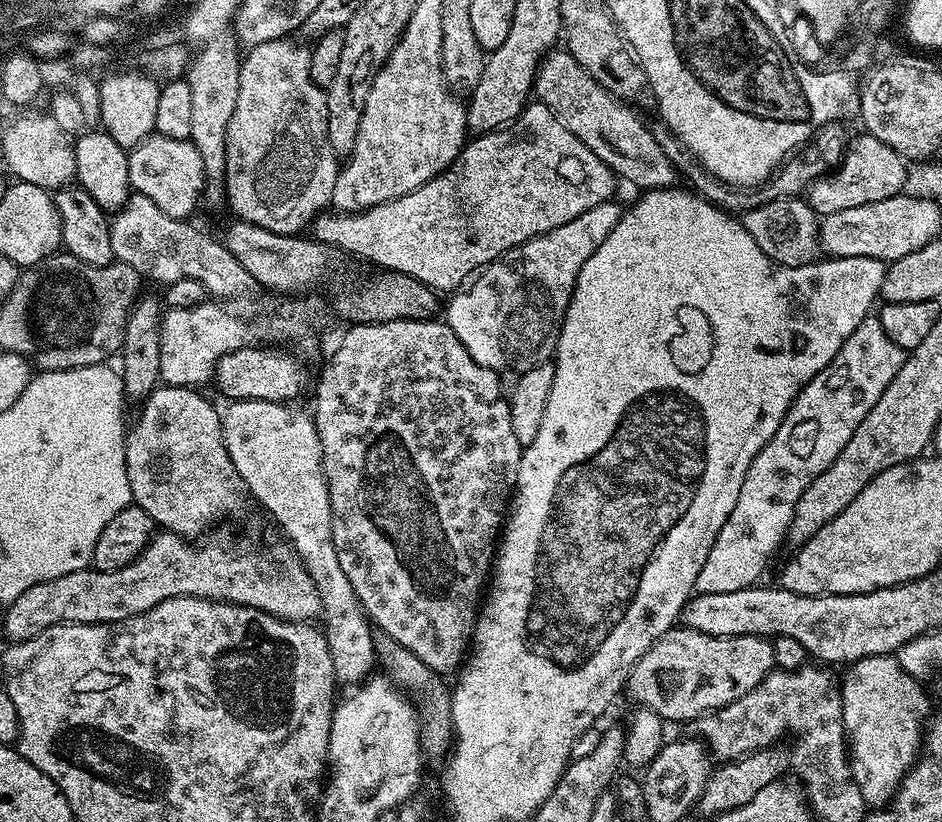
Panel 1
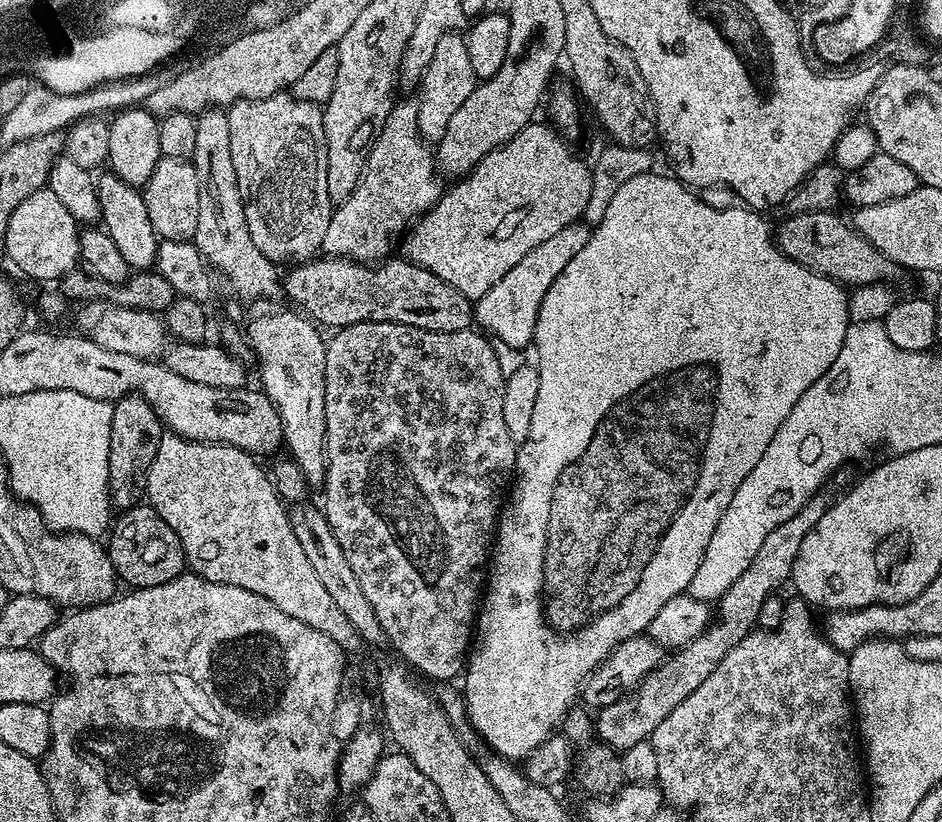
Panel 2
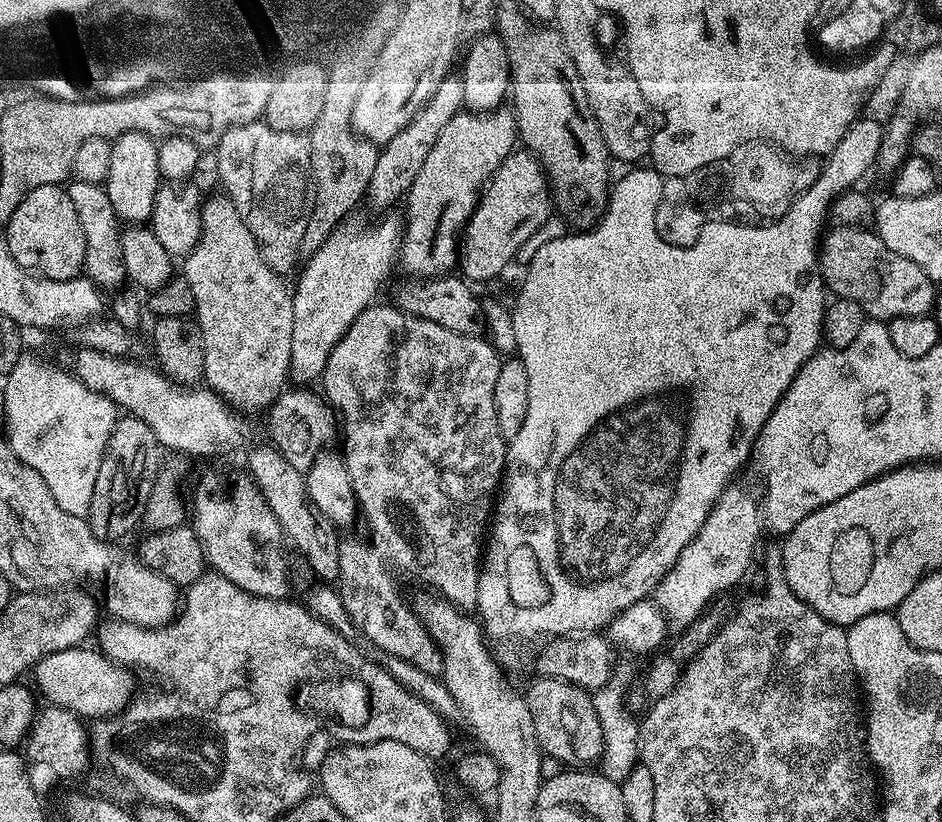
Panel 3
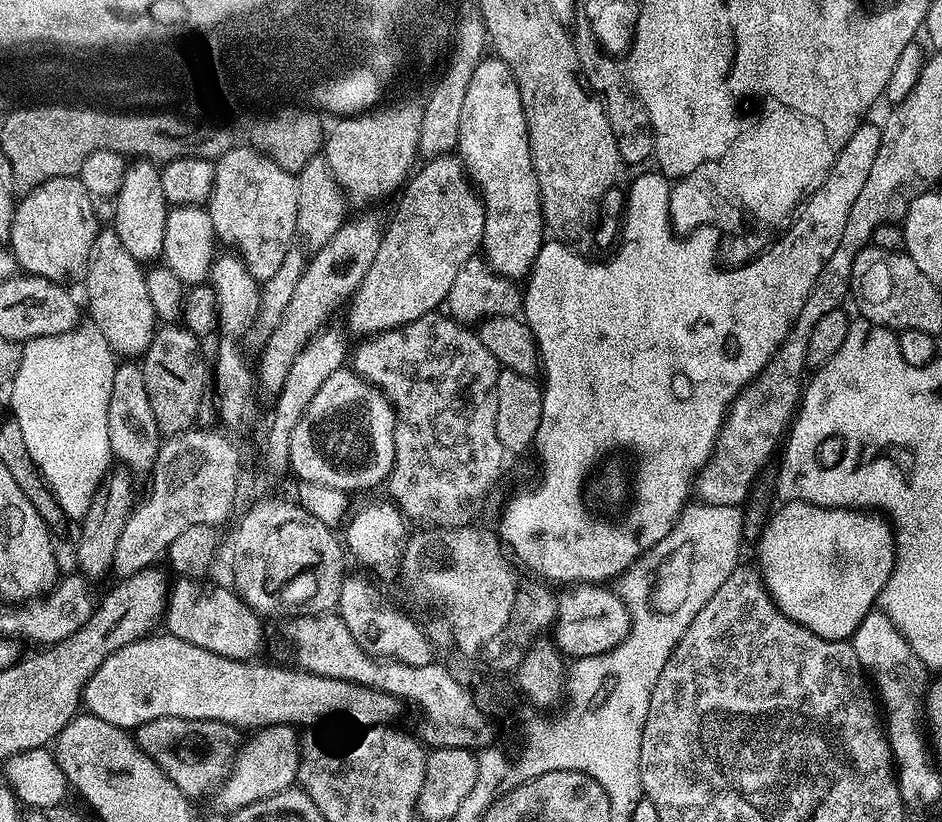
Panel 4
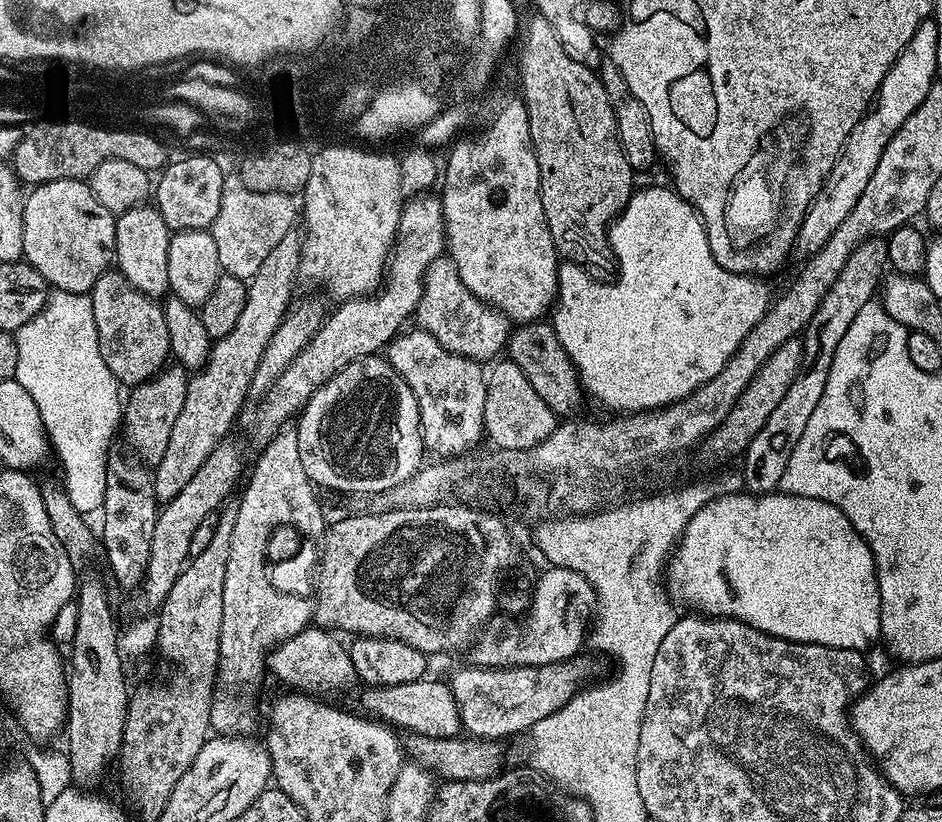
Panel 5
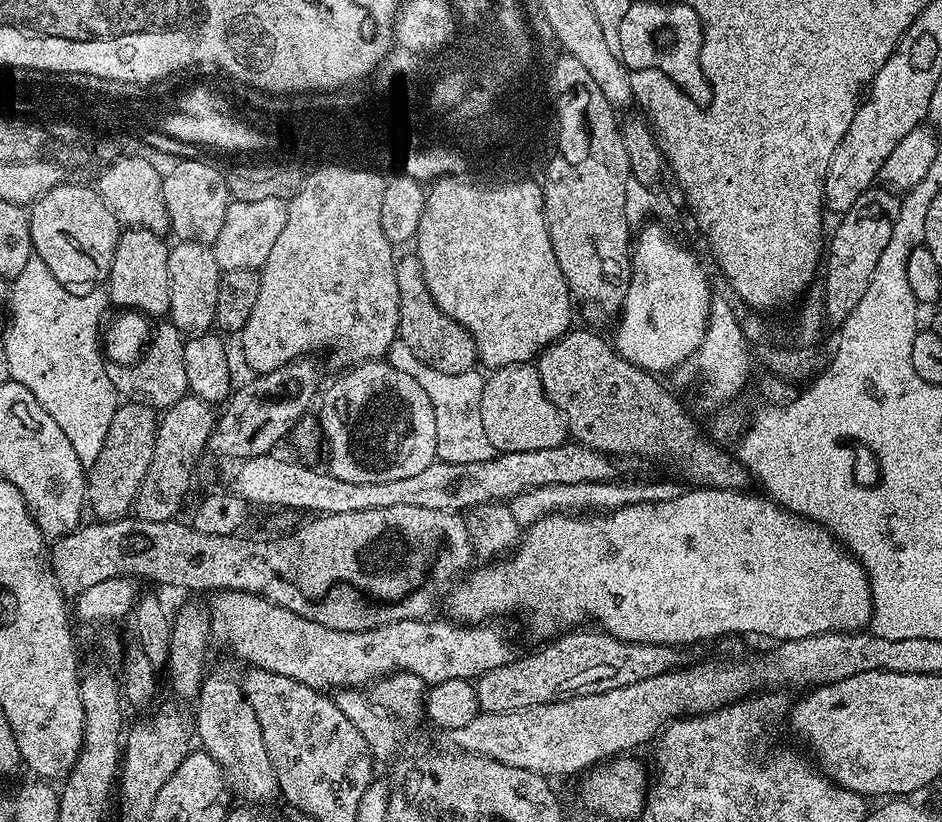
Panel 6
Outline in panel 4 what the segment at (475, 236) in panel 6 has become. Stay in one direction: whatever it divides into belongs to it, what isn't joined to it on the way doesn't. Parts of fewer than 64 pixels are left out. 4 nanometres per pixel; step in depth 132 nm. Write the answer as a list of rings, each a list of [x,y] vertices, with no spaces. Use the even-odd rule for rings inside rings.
[[[495,54],[485,55],[470,77],[470,87],[466,90],[466,99],[462,101],[462,122],[458,122],[456,147],[468,179],[478,186],[480,198],[484,202],[483,259],[497,274],[513,282],[519,281],[519,276],[520,279],[527,277],[532,271],[534,258],[538,258],[538,250],[546,242],[546,225],[544,212],[540,208],[540,191],[532,165],[526,114],[522,110],[518,82],[508,63]]]

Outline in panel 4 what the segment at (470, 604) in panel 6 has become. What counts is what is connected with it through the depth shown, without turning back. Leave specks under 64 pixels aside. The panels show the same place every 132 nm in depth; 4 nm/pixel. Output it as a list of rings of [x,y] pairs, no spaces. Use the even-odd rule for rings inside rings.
[[[789,500],[779,506],[781,508],[773,516],[771,514],[767,517],[758,545],[758,557],[760,556],[758,567],[764,585],[767,586],[778,610],[782,610],[782,614],[786,614],[786,618],[814,630],[814,634],[827,640],[848,640],[854,634],[854,630],[858,630],[862,618],[866,618],[866,614],[877,607],[882,590],[896,565],[896,538],[891,523],[880,514],[869,514],[867,511],[851,508],[823,508],[817,504],[807,504],[801,500]]]

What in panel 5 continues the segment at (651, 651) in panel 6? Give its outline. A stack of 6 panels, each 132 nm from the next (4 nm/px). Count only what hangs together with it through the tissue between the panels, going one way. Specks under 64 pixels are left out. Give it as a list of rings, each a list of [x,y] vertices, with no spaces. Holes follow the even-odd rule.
[[[587,655],[557,664],[517,668],[460,668],[450,679],[463,731],[477,740],[504,742],[507,736],[527,733],[542,718],[554,714],[589,679]]]

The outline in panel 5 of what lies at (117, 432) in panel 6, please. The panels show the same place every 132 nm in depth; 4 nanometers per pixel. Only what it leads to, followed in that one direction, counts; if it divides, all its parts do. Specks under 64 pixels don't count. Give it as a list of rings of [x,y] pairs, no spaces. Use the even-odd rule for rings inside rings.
[[[168,366],[146,382],[135,385],[129,391],[132,392],[129,396],[127,393],[122,404],[122,436],[124,432],[125,442],[145,465],[154,466],[162,462],[162,454],[166,454],[166,446],[170,442],[170,433],[174,431],[174,422],[186,402],[189,379],[189,369]]]

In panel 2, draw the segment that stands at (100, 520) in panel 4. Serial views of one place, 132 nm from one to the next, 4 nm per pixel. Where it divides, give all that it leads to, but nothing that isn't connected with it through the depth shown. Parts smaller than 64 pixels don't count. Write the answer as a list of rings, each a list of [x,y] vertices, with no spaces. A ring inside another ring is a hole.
[[[129,394],[112,404],[110,418],[110,470],[108,471],[108,493],[113,509],[134,508],[145,495],[144,483],[150,470],[150,462],[158,450],[162,435],[160,419],[154,414],[146,398]]]

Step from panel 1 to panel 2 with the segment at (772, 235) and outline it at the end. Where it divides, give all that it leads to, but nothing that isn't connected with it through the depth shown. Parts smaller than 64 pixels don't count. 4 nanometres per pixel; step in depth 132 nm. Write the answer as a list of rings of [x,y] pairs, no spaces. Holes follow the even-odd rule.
[[[835,211],[830,212],[798,212],[789,215],[789,220],[784,220],[774,232],[774,239],[780,245],[781,252],[790,260],[797,260],[802,266],[820,272],[826,278],[845,286],[859,286],[861,284],[883,284],[895,281],[898,265],[890,258],[883,256],[861,232],[856,231],[851,223],[843,224],[836,217]]]

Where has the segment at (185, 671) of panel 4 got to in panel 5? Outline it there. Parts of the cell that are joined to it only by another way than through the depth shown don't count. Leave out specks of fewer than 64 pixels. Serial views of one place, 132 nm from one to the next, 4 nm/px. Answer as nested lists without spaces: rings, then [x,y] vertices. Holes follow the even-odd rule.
[[[425,678],[423,680],[415,680],[414,682],[402,682],[402,686],[386,686],[385,688],[365,687],[364,693],[360,696],[359,711],[365,717],[375,718],[377,721],[383,722],[393,729],[408,728],[409,733],[417,736],[425,736],[426,738],[456,738],[461,735],[462,725],[460,723],[460,715],[458,714],[458,702],[454,702],[454,694],[451,687],[447,683],[444,684],[440,680],[432,680],[433,678]]]

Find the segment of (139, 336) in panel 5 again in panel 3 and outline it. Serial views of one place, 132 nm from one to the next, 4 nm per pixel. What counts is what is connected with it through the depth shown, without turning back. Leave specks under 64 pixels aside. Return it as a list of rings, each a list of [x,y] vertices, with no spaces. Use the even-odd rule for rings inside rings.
[[[73,179],[67,185],[70,202],[74,202],[74,211],[78,214],[78,222],[82,226],[82,234],[86,238],[86,254],[84,255],[84,272],[87,279],[101,289],[116,290],[125,283],[124,262],[122,260],[122,221],[114,214],[114,206],[106,194],[103,184],[91,184]]]

